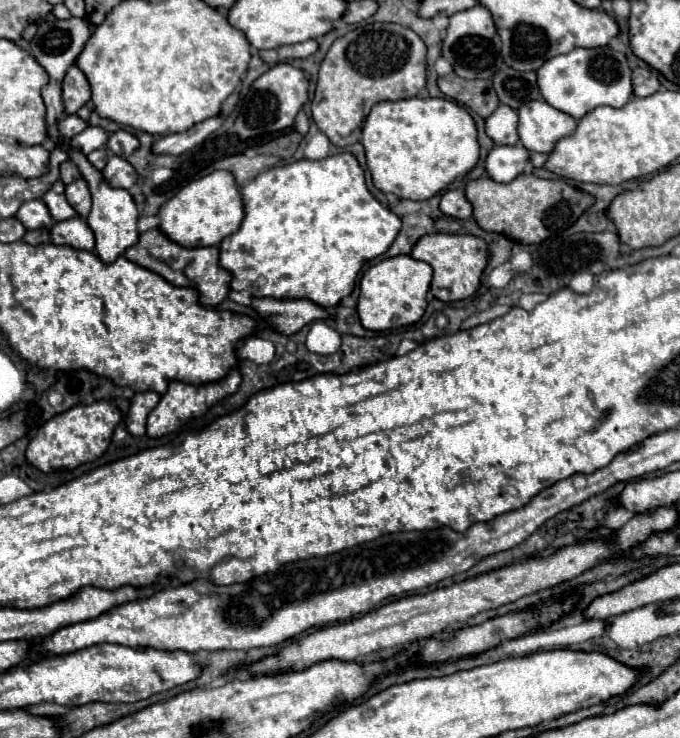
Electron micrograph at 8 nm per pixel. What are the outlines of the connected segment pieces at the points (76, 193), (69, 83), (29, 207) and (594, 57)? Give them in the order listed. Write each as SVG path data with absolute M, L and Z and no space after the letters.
M80 177L72 185L66 185L66 199L68 203L78 211L78 215L86 217L92 207L92 195L88 189L88 183Z
M74 63L64 77L64 87L62 87L62 97L64 97L64 107L66 113L76 113L84 103L90 101L90 85L86 75L80 71L80 67Z
M42 199L26 201L16 213L16 219L20 219L22 225L26 225L26 229L42 229L42 227L50 227L52 223L52 215Z
M578 47L570 53L548 59L538 69L538 87L546 103L572 115L574 119L588 115L592 109L600 105L620 109L634 97L632 69L628 65L628 59L624 53L610 51L610 47L598 49Z

